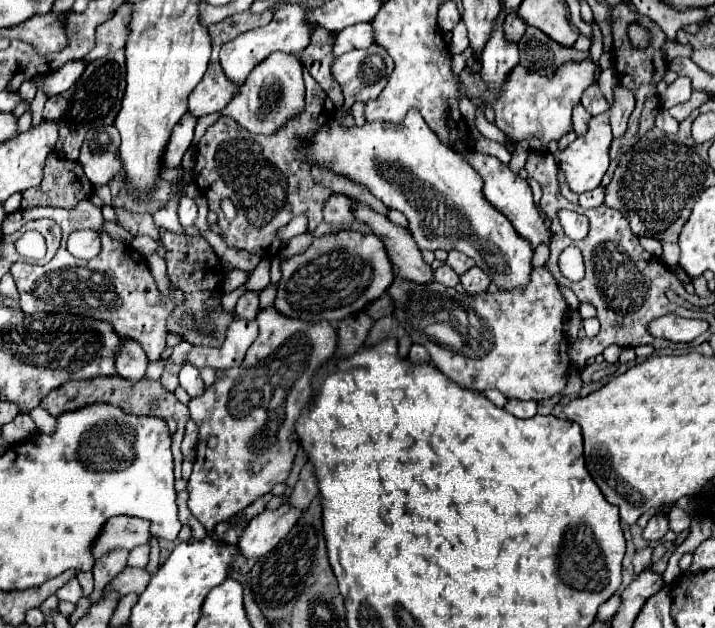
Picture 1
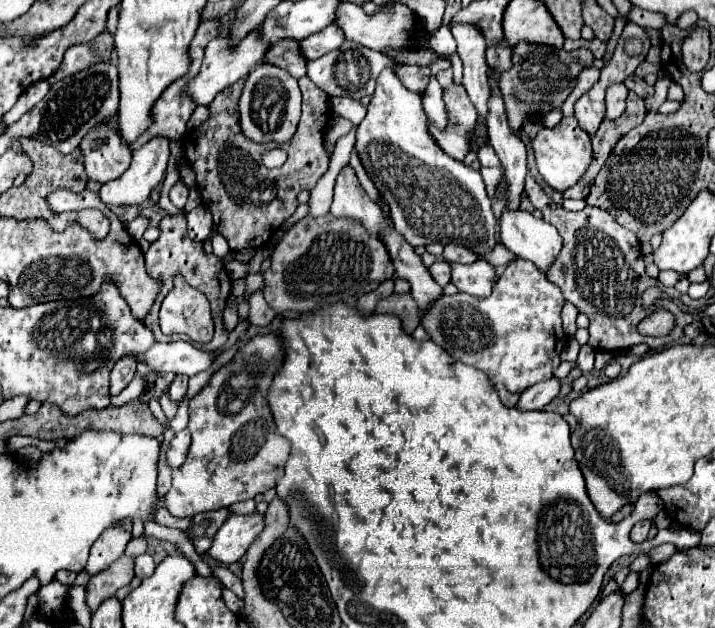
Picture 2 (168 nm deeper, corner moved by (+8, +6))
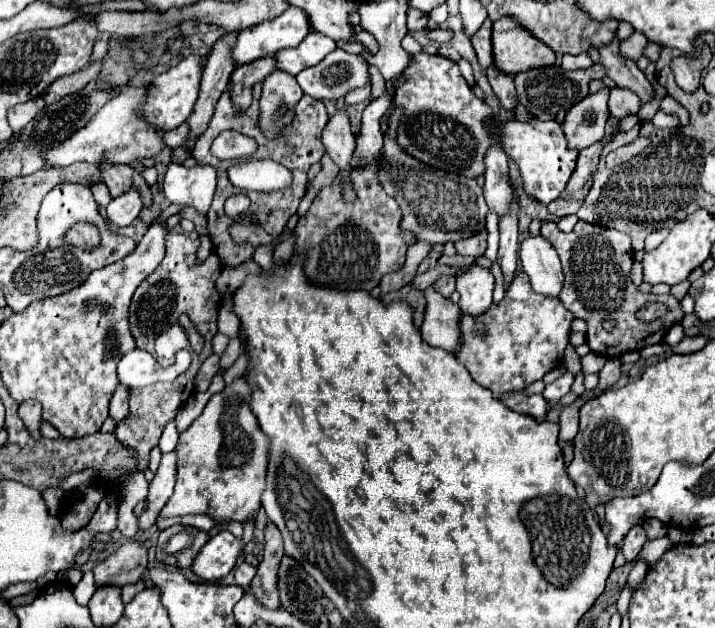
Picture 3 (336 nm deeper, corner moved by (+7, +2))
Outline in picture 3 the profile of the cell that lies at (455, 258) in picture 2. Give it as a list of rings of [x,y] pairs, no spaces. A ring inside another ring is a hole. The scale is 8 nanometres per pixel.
[[[481,230],[479,234],[465,240],[457,240],[455,248],[457,248],[457,254],[461,256],[473,256],[473,258],[483,256],[487,248],[487,230]]]

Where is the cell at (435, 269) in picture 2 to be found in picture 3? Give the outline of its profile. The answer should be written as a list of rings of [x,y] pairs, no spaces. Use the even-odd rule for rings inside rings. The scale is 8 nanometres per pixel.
[[[441,276],[441,278],[433,284],[433,288],[435,288],[441,296],[449,298],[449,296],[455,292],[455,280],[453,280],[453,278],[445,278],[445,276]]]

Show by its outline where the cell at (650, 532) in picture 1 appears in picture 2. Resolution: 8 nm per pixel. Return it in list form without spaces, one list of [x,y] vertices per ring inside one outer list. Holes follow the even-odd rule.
[[[640,520],[640,522],[636,522],[634,528],[632,528],[632,532],[630,532],[630,540],[632,540],[632,542],[644,542],[644,540],[648,538],[650,526],[652,526],[650,520]]]

